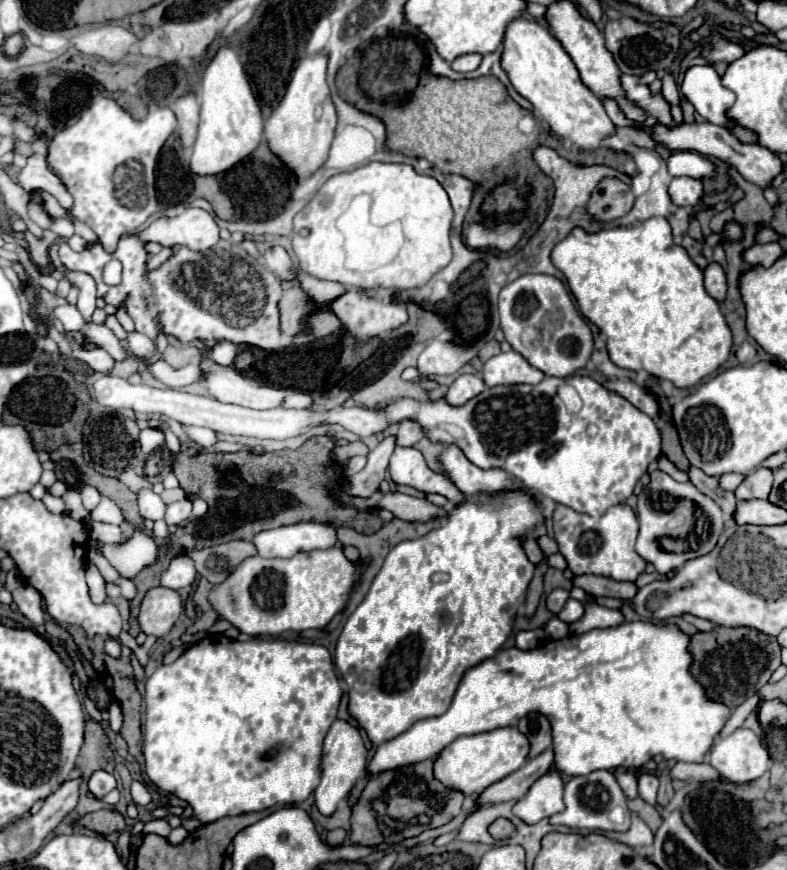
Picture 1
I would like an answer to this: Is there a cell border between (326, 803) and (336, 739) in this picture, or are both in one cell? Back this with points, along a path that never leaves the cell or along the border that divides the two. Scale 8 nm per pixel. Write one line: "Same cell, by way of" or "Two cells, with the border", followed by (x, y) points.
Same cell, by way of (334, 772)

